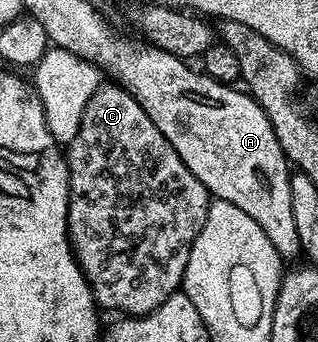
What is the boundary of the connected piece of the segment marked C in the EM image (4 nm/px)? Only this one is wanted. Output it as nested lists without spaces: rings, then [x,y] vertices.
[[[103,83],[91,94],[76,138],[70,140],[64,152],[66,165],[70,171],[70,205],[68,206],[70,247],[74,249],[74,254],[80,254],[78,262],[84,262],[82,272],[86,275],[91,290],[94,291],[95,301],[103,309],[115,308],[118,314],[129,314],[131,317],[137,318],[145,316],[147,312],[156,311],[170,295],[181,289],[184,270],[188,266],[194,239],[196,234],[200,234],[200,230],[208,218],[212,197],[209,190],[200,182],[200,178],[196,178],[196,174],[192,174],[192,170],[188,170],[188,166],[184,166],[184,162],[180,162],[180,154],[176,154],[176,150],[172,150],[168,138],[164,138],[164,134],[160,134],[160,130],[156,130],[152,118],[148,118],[148,114],[144,114],[144,110],[136,102],[136,98],[132,98],[132,94],[117,83],[107,83]]]

